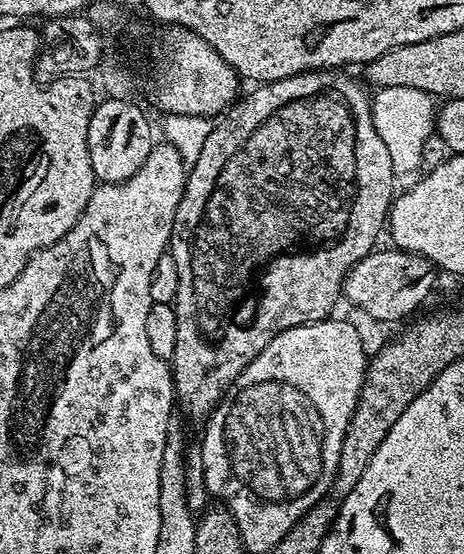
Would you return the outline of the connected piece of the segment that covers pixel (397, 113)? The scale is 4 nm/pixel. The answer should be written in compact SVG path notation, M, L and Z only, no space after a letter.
M386 87L375 91L371 103L374 128L390 152L395 173L402 176L418 169L424 158L424 145L434 134L433 99L418 88Z

